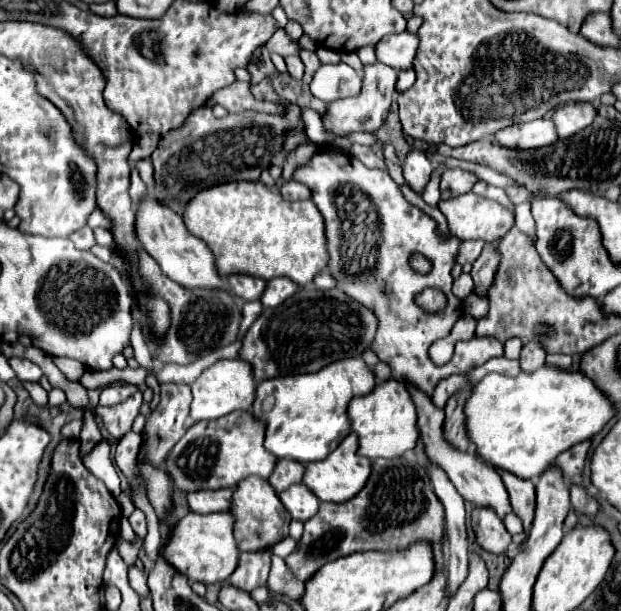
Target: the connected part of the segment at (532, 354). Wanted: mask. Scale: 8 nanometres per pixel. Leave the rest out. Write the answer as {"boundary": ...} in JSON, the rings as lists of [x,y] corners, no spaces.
{"boundary":[[[531,341],[521,349],[521,357],[519,357],[519,365],[523,373],[531,373],[539,367],[545,365],[545,351],[541,347],[541,343]]]}

